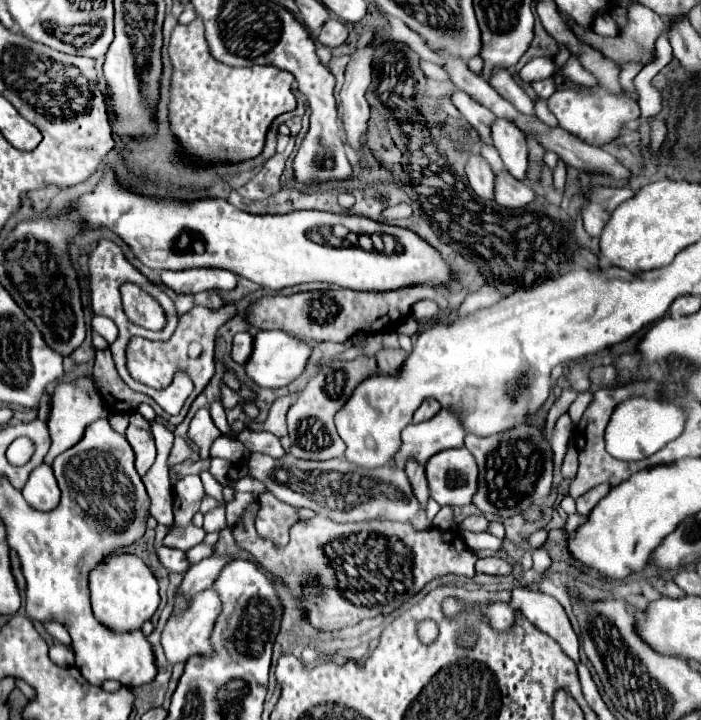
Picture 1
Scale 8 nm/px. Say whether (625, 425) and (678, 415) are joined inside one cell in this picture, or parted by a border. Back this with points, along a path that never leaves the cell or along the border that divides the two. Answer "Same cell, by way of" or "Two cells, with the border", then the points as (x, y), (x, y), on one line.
Same cell, by way of (651, 421)

